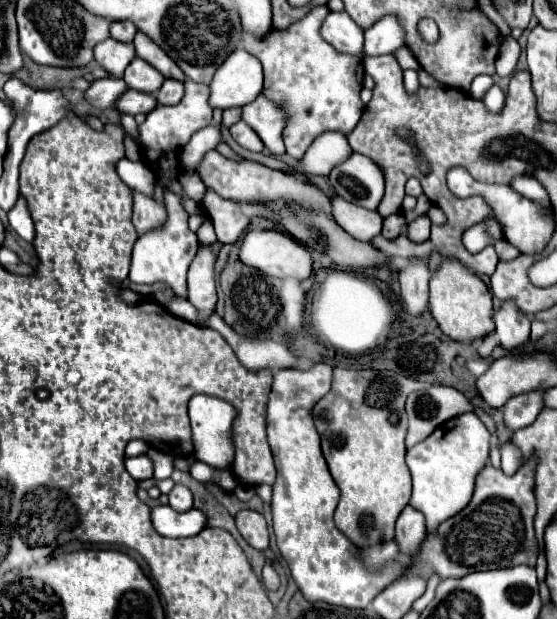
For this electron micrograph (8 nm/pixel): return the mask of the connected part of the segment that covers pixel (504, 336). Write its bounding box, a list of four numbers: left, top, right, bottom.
[494,302,530,350]

